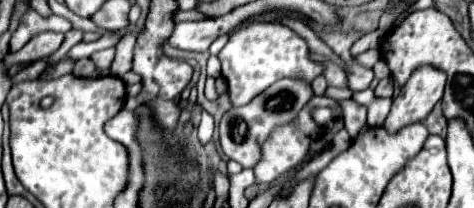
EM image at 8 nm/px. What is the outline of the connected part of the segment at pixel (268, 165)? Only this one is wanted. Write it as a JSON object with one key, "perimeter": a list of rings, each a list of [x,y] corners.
{"perimeter":[[[313,96],[309,102],[307,102],[307,106],[303,108],[303,112],[299,112],[299,118],[293,122],[293,124],[289,124],[289,126],[283,126],[283,128],[277,128],[275,132],[273,132],[273,136],[263,144],[263,160],[255,166],[255,182],[257,184],[271,184],[273,180],[277,180],[281,174],[285,174],[287,170],[291,170],[293,166],[297,166],[301,160],[303,160],[303,156],[307,154],[307,150],[309,150],[309,144],[313,142],[313,140],[317,140],[317,138],[321,138],[321,128],[311,120],[311,116],[309,116],[309,112],[311,112],[311,108],[315,108],[315,106],[327,106],[329,104],[329,98],[319,98],[319,96]]]}

